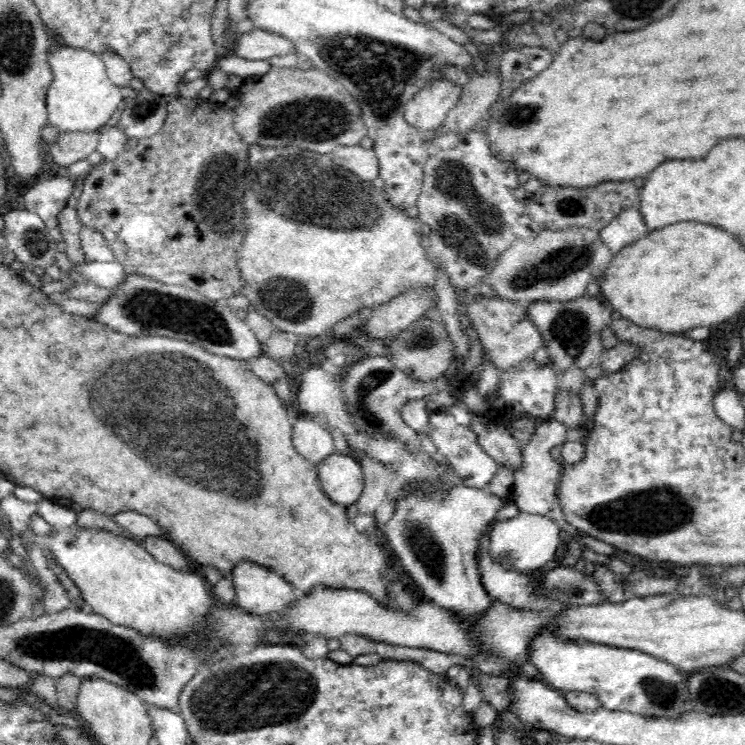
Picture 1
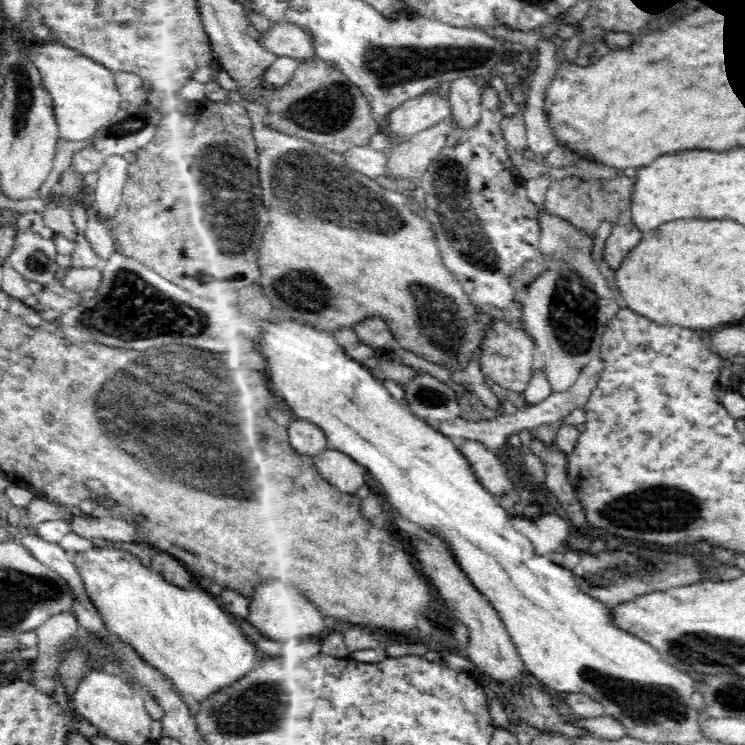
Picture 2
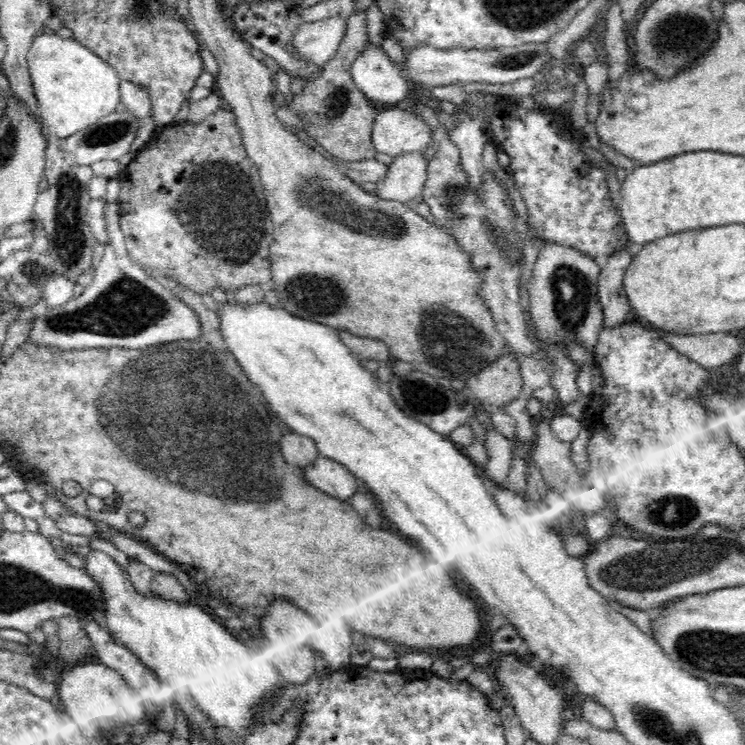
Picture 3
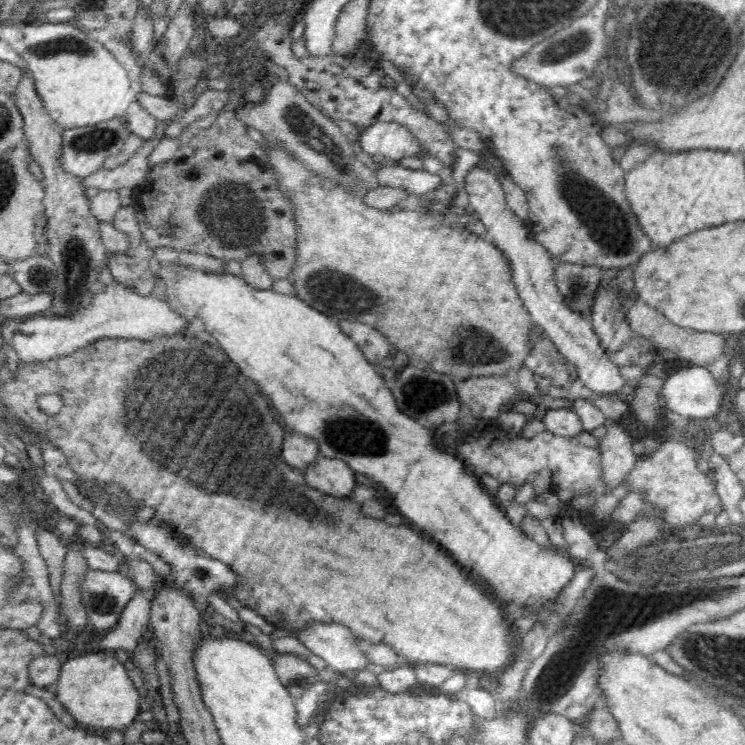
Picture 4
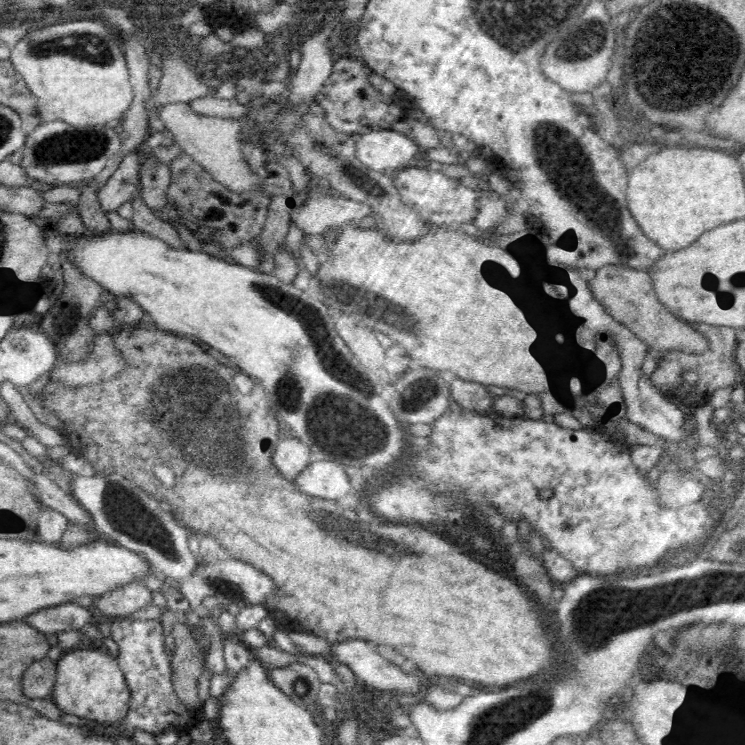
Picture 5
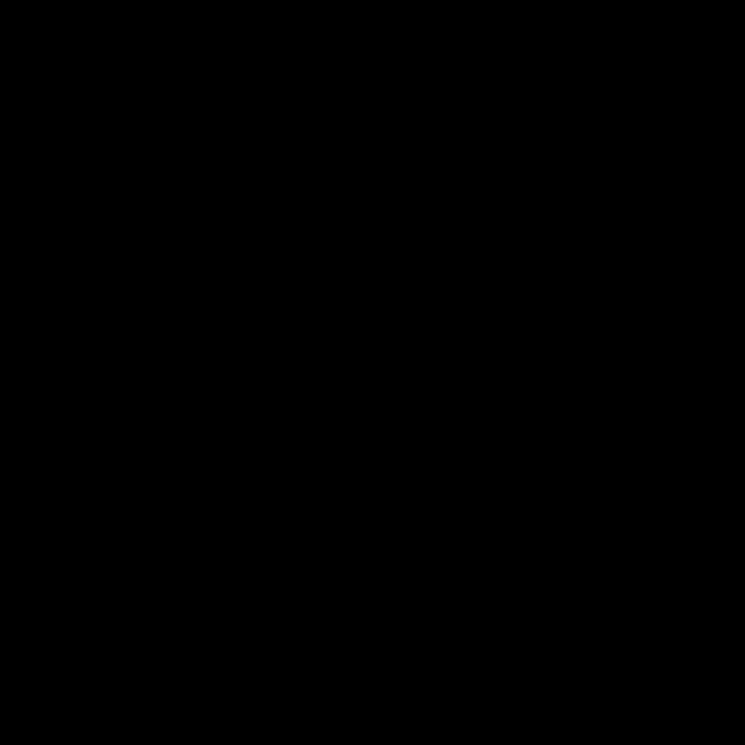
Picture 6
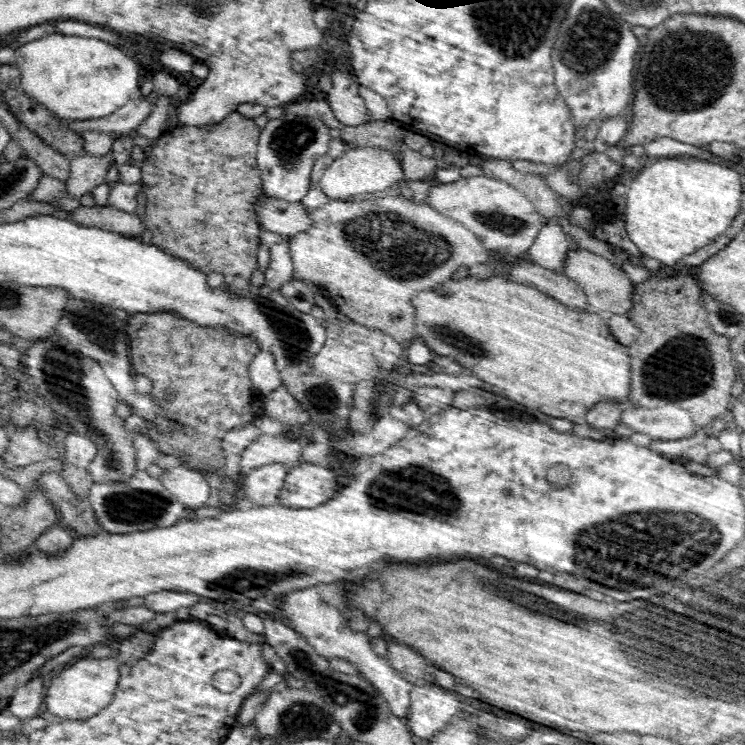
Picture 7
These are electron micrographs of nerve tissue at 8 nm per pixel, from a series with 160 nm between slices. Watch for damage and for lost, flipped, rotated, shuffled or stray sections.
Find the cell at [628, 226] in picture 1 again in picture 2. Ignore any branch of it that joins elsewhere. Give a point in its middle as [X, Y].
[625, 237]

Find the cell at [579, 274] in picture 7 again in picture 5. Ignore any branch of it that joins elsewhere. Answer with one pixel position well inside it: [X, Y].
[628, 294]

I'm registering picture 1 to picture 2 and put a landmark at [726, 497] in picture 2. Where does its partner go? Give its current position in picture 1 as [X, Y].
[727, 502]

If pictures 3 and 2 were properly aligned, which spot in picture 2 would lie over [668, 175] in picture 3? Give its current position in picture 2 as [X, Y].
[672, 168]

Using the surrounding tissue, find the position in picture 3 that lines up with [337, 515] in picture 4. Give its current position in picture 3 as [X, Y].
[332, 517]

